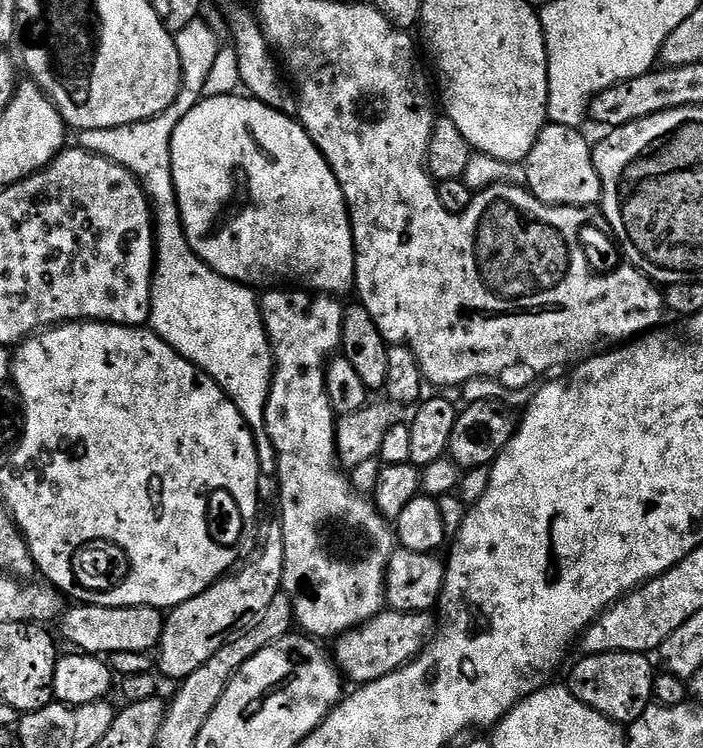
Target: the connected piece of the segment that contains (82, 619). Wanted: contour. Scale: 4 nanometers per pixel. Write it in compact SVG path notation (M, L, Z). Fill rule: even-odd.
M89 602L70 609L64 616L65 638L72 643L73 649L89 654L148 652L157 647L162 628L161 613L144 604L137 608L103 608L98 603Z

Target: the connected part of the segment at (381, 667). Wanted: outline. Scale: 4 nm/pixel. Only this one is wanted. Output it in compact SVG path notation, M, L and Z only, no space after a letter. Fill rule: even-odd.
M381 610L359 626L350 627L335 637L334 663L345 677L363 686L371 685L398 668L403 668L425 645L428 620L424 612Z

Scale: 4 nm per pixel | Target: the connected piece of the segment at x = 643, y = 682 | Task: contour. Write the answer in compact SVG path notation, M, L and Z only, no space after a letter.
M593 652L581 657L581 660L573 662L569 670L566 687L574 694L574 698L607 716L609 720L627 721L642 702L652 696L654 671L644 652Z

